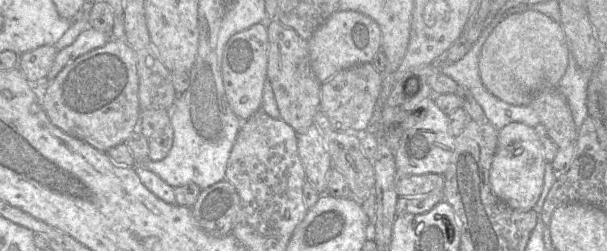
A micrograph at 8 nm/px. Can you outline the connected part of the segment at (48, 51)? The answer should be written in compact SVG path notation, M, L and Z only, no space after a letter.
M45 45L25 52L19 57L18 67L30 83L47 79L57 52L54 45Z

